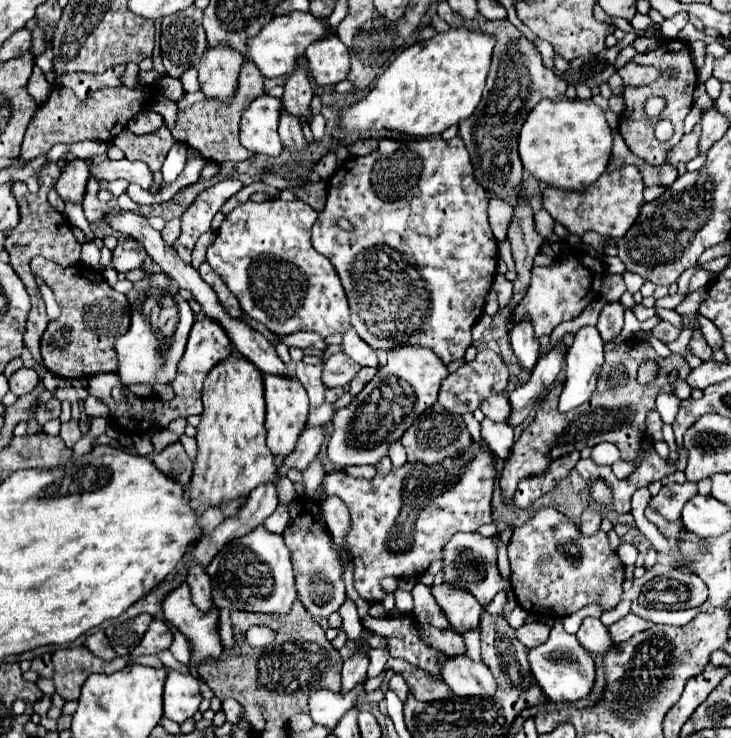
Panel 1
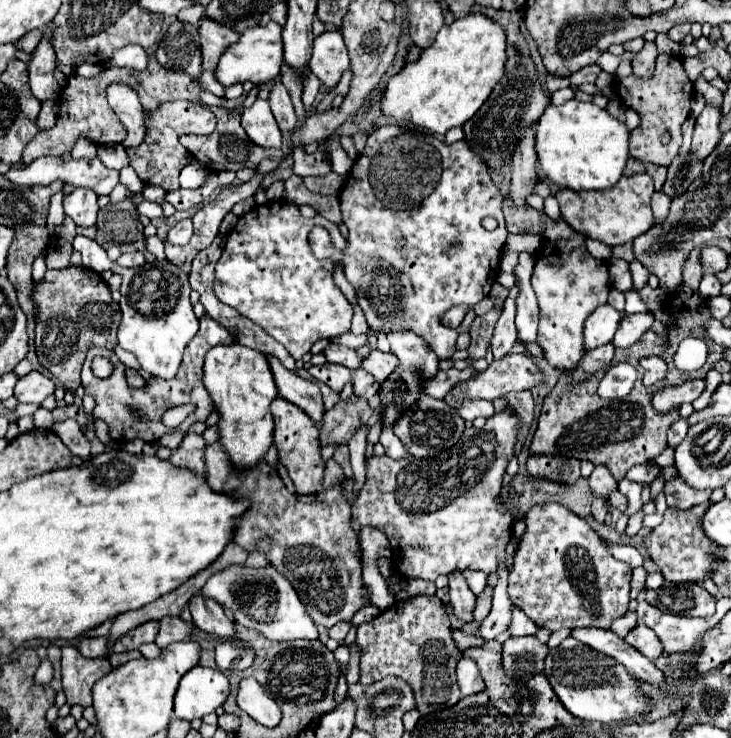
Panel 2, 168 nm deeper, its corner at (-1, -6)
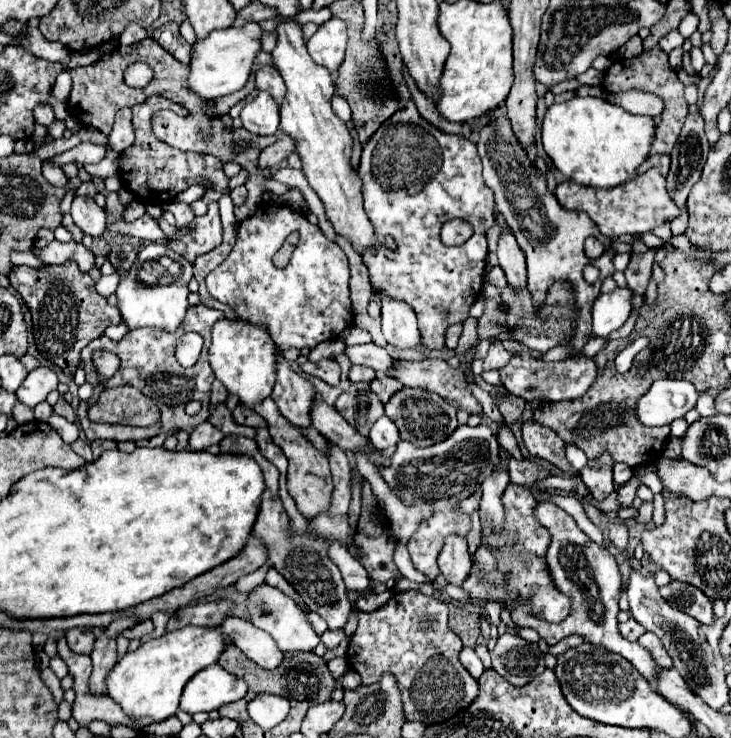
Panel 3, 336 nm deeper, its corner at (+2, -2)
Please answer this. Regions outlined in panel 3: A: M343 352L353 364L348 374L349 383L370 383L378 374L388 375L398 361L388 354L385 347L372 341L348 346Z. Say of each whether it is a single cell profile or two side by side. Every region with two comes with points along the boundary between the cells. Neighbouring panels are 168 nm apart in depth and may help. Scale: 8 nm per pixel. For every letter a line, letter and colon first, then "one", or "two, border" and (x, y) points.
A: two, border (353, 365), (368, 365), (377, 374)

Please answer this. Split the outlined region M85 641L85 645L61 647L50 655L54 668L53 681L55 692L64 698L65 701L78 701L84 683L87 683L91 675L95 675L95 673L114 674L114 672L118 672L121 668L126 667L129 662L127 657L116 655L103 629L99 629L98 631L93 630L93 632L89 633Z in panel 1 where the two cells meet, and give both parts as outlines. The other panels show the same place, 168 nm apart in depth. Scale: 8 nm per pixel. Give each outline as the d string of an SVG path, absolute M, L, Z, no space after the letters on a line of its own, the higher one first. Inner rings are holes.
M99 629L98 631L93 630L93 632L89 633L85 641L85 647L88 648L88 651L98 656L98 658L110 661L116 656L116 652L110 646L103 629Z
M85 645L58 648L50 659L54 668L55 692L65 701L78 701L84 683L91 675L114 674L129 662L127 657L117 655L113 660L103 660L89 652Z

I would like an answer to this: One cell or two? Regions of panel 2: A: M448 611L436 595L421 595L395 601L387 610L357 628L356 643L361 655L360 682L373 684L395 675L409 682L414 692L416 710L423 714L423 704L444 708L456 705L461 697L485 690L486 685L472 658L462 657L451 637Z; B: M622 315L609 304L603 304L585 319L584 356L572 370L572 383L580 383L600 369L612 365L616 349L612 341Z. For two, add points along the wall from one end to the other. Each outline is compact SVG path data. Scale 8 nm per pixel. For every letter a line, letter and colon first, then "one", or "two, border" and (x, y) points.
A: two, border (462, 657), (455, 665), (456, 685), (462, 696)
B: two, border (611, 341), (597, 346), (584, 353)

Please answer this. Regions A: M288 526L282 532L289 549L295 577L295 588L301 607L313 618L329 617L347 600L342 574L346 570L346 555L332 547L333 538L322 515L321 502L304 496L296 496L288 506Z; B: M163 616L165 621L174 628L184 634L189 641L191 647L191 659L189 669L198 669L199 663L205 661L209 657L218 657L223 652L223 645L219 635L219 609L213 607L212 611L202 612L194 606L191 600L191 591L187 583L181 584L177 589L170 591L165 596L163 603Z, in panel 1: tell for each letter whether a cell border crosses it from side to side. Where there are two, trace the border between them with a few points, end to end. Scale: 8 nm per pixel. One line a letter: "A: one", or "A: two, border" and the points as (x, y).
A: one
B: one

